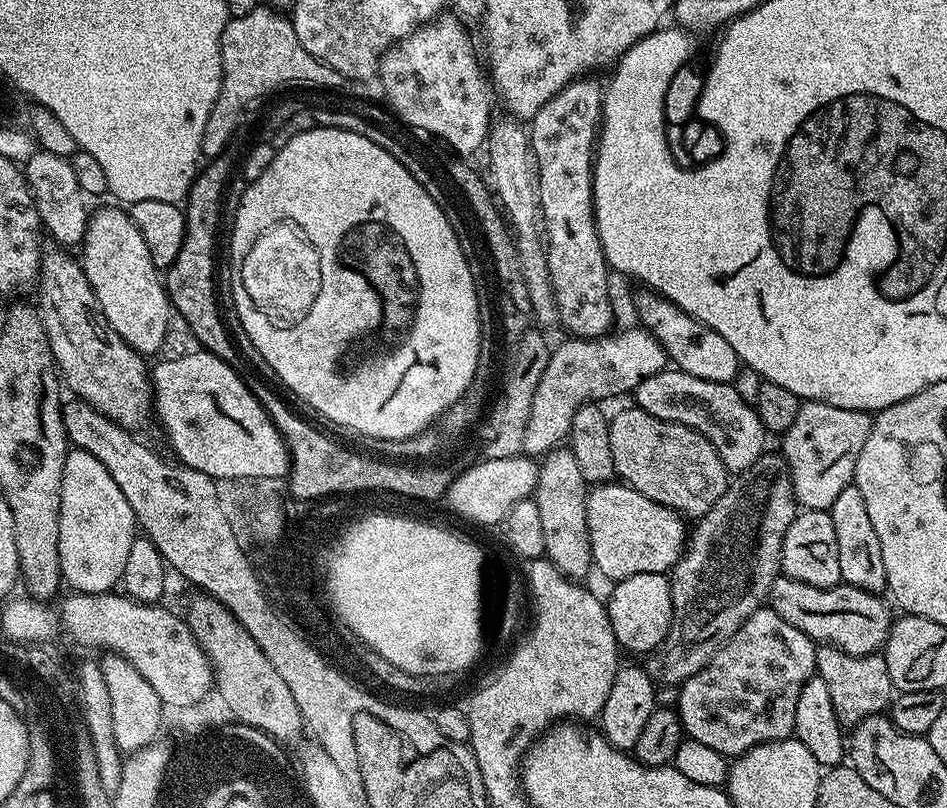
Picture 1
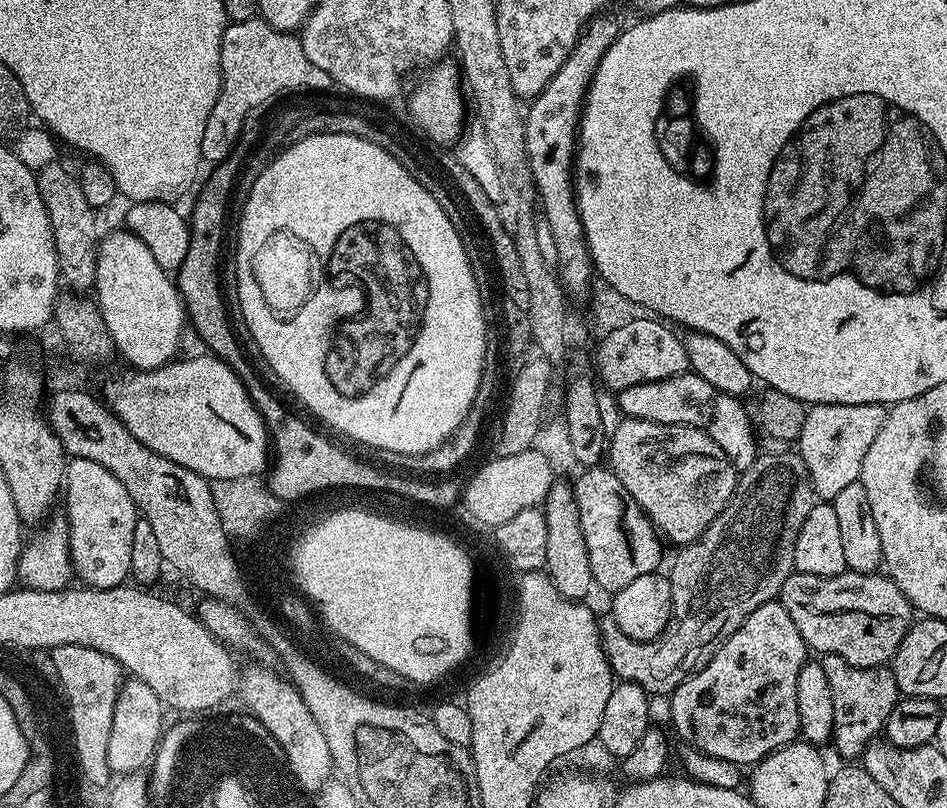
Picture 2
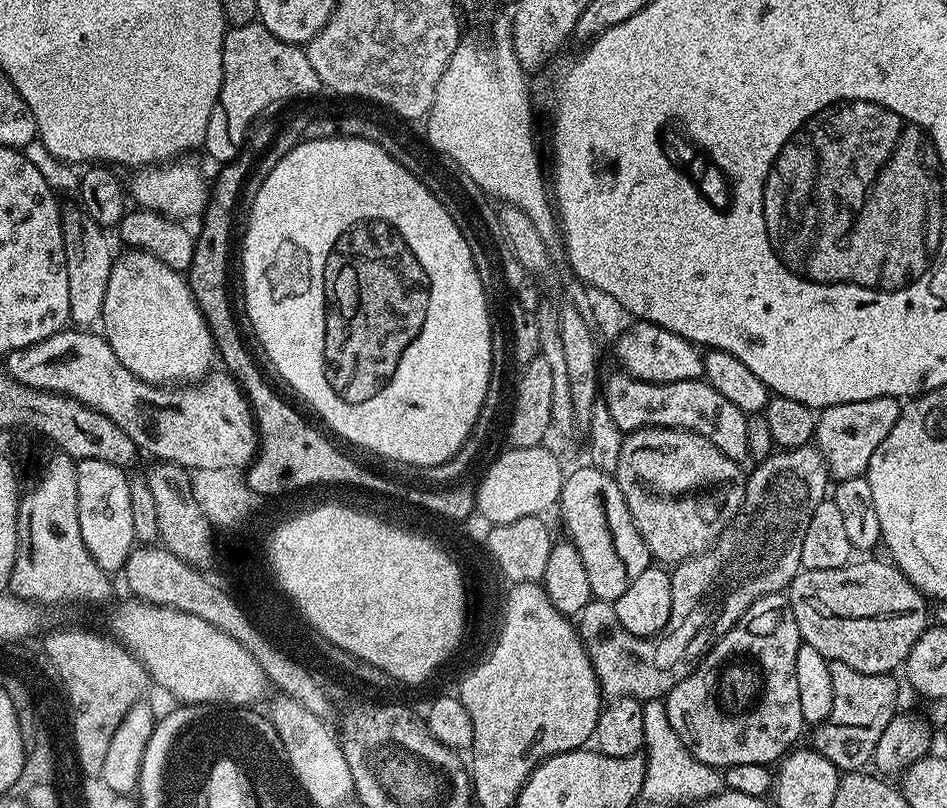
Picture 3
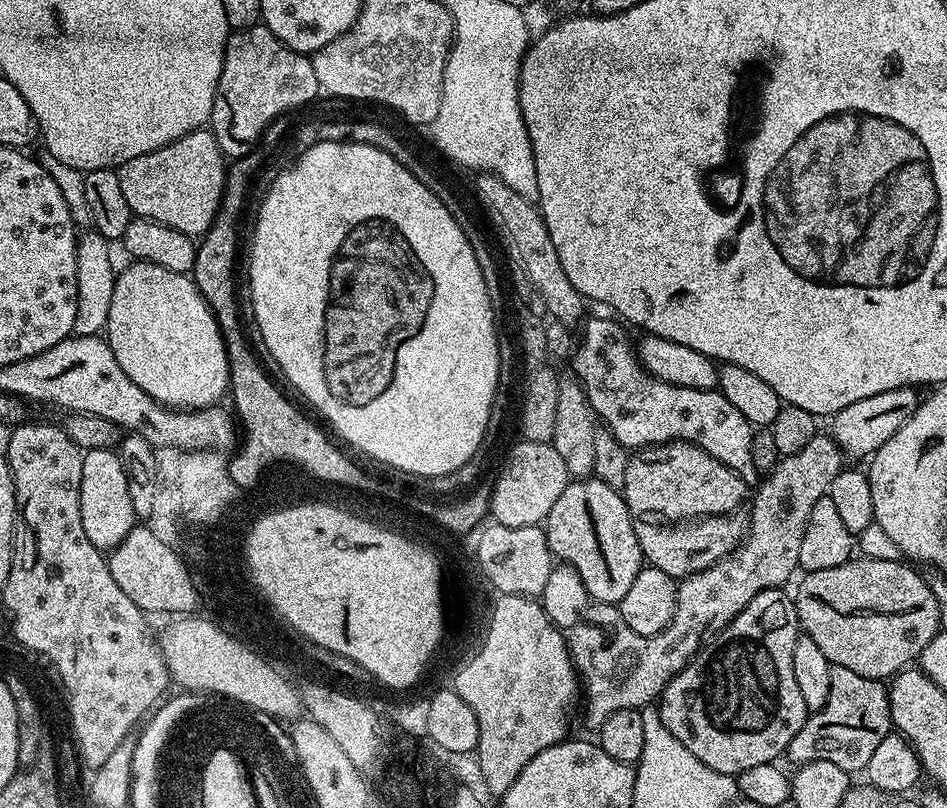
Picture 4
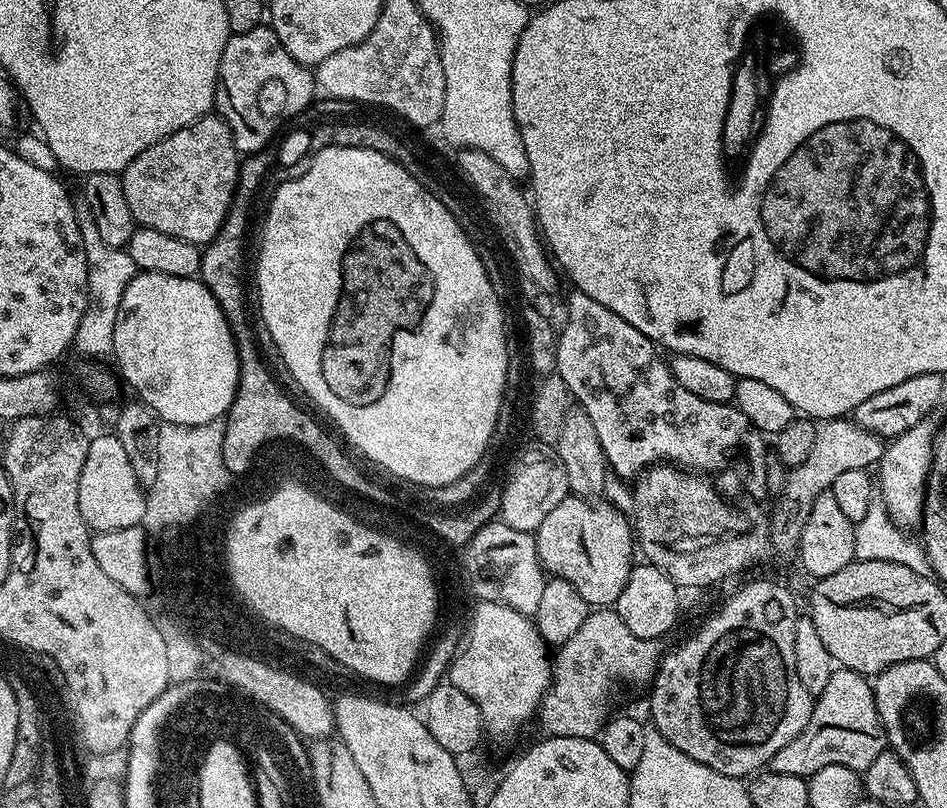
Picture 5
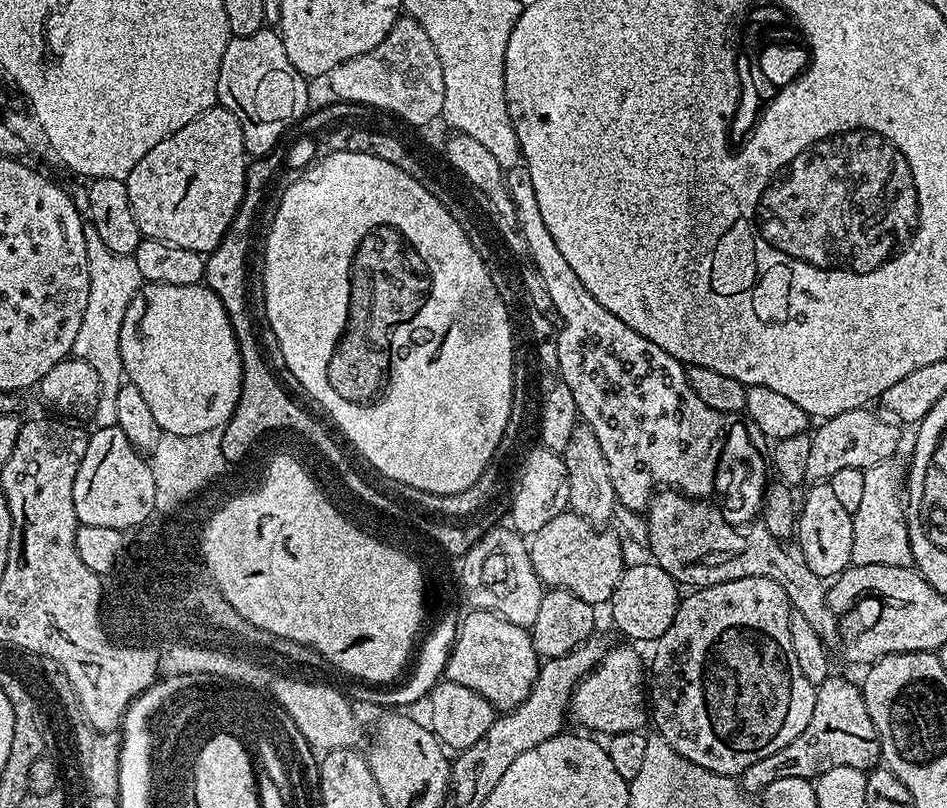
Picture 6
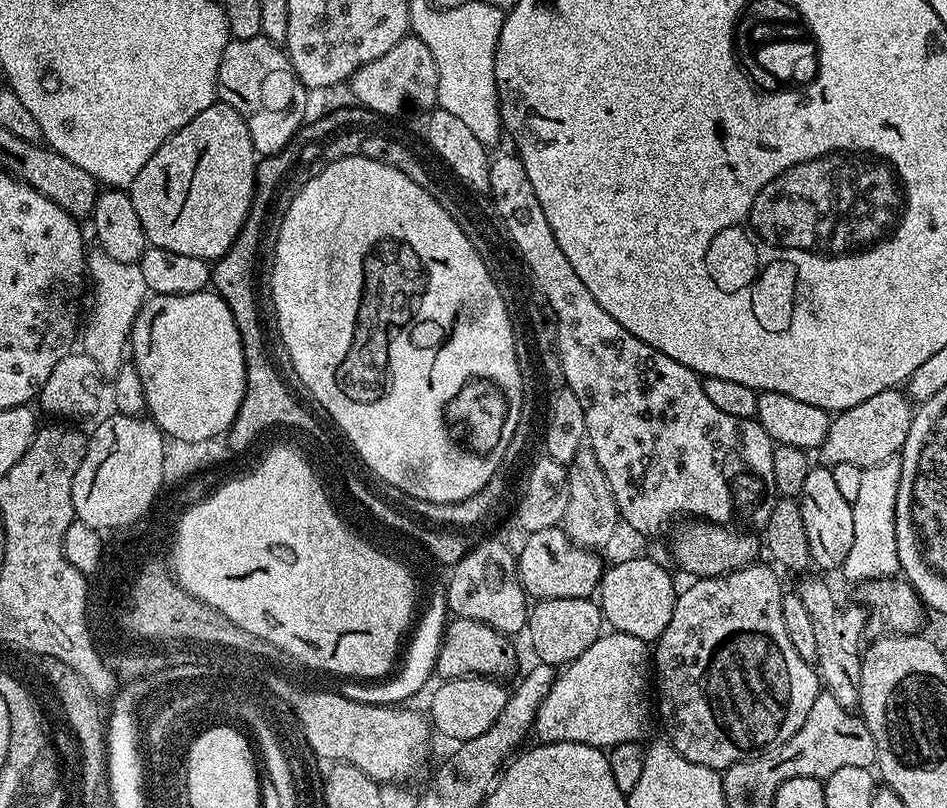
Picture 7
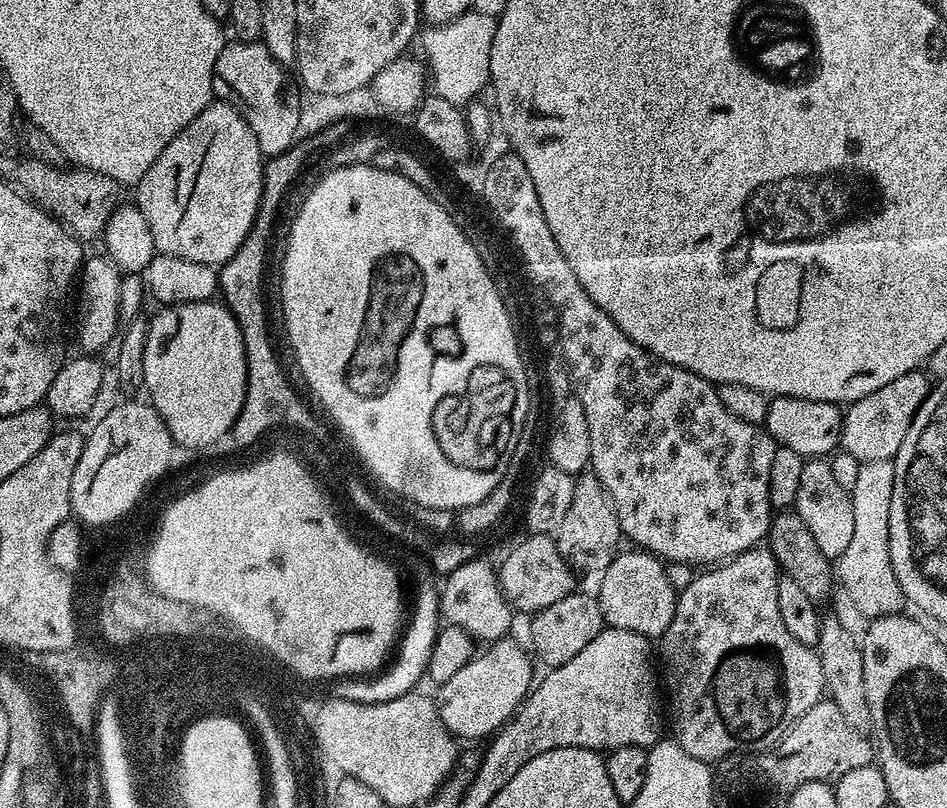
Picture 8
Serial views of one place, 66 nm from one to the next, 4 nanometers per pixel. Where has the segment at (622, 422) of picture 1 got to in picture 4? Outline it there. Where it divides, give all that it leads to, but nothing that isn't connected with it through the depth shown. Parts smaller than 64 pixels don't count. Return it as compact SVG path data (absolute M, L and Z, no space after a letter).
M672 441L635 451L628 459L622 495L645 561L651 567L670 574L673 579L681 580L709 568L728 555L742 536L736 523L743 516L745 519L746 501L750 496L750 488L748 492L744 480L741 473L727 468L696 444Z

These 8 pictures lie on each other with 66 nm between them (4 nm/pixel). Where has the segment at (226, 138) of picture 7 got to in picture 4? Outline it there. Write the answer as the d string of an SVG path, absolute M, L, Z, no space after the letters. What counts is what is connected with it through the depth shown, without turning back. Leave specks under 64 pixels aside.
M203 127L197 128L196 131L186 134L150 154L130 158L124 164L119 165L118 171L122 182L122 194L126 197L126 206L130 206L133 217L141 220L153 220L162 226L170 226L187 236L199 238L207 232L216 217L216 211L224 193L226 157L218 146L216 135L207 127Z

